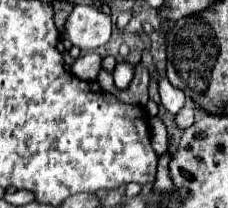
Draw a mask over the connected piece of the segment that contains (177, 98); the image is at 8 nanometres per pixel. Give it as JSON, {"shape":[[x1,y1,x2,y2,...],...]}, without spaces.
{"shape":[[160,79,160,97,162,97,162,105,174,115,184,107,184,93,172,87,168,79]]}

